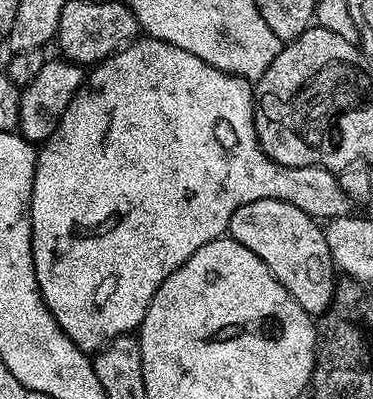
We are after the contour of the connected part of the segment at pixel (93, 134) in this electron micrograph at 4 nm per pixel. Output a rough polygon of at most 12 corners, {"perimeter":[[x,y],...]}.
{"perimeter":[[150,37],[38,148],[37,285],[82,351],[241,205],[353,207],[252,84]]}

